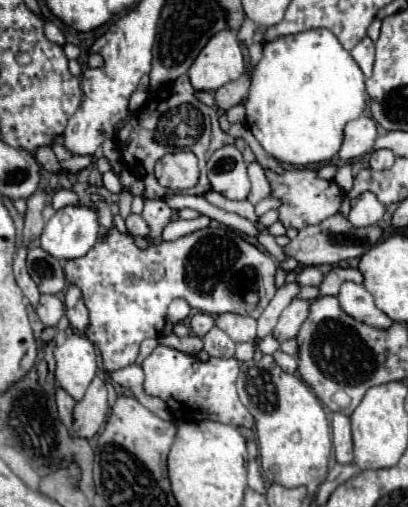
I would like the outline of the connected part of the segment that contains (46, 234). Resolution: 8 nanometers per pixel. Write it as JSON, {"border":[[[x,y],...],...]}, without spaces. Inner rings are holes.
{"border":[[[92,204],[64,206],[46,222],[40,246],[58,260],[84,256],[100,238],[98,210]]]}

